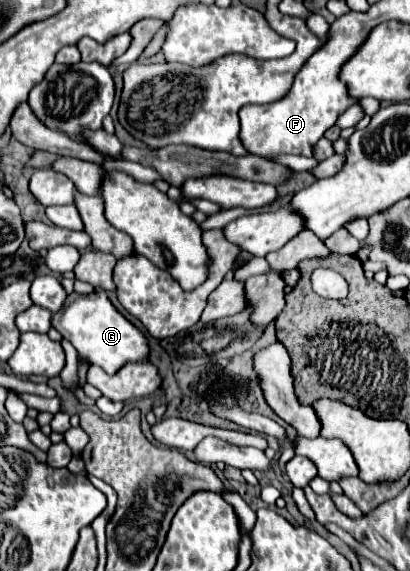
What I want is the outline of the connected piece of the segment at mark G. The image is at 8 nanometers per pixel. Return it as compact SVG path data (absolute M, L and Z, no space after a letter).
M98 289L90 295L68 295L64 307L52 315L52 325L66 337L78 355L92 365L100 365L108 375L114 375L126 363L144 363L150 359L150 345L146 335L134 327L108 299L106 291Z

